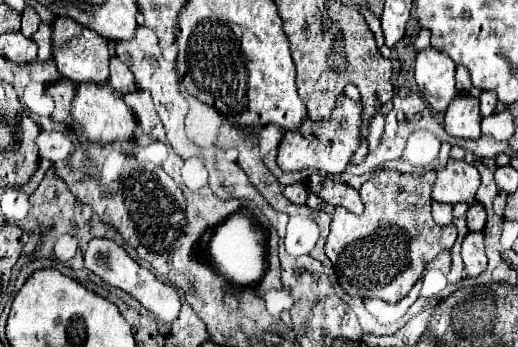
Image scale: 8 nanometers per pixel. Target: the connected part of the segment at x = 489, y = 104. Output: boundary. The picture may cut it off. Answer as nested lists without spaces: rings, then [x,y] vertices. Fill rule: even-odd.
[[[483,91],[481,97],[479,97],[479,101],[481,101],[481,115],[483,115],[483,117],[489,117],[489,115],[495,113],[497,95],[495,95],[493,91]]]

